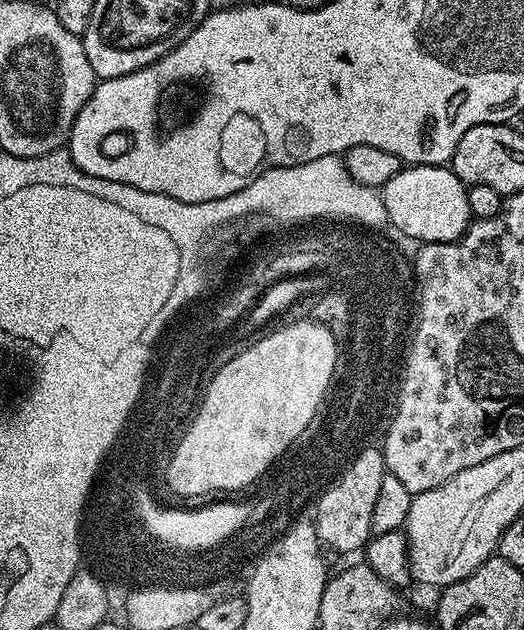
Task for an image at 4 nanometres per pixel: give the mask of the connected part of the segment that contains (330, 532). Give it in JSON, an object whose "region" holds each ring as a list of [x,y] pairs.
{"region":[[[369,447],[353,469],[346,472],[340,480],[331,483],[318,508],[317,539],[322,546],[329,548],[330,545],[341,553],[364,550],[371,540],[372,513],[386,474],[384,452],[380,448]]]}

